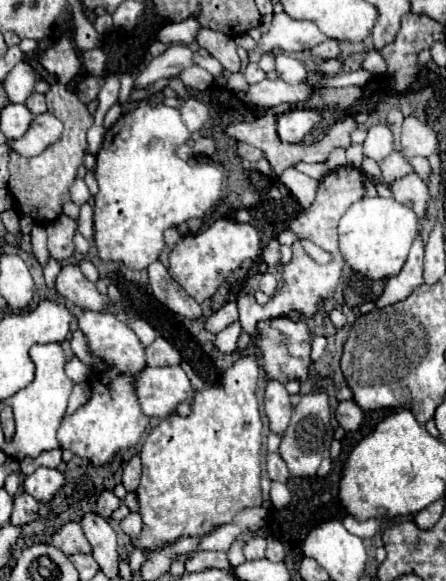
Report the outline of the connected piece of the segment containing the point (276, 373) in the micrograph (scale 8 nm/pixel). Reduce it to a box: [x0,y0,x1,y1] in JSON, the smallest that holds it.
[236,316,312,384]

